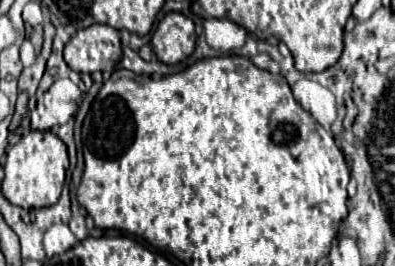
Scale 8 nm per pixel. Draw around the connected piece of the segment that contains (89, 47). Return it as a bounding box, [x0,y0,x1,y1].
[65,24,123,72]

